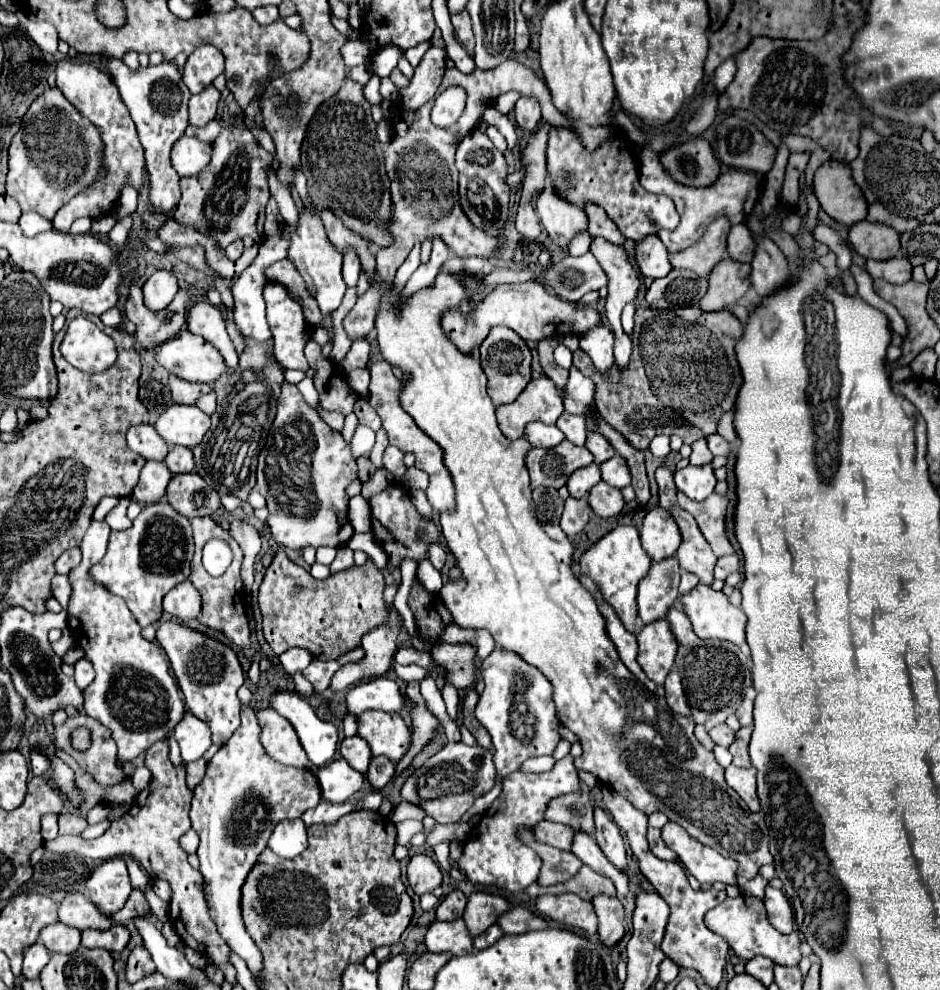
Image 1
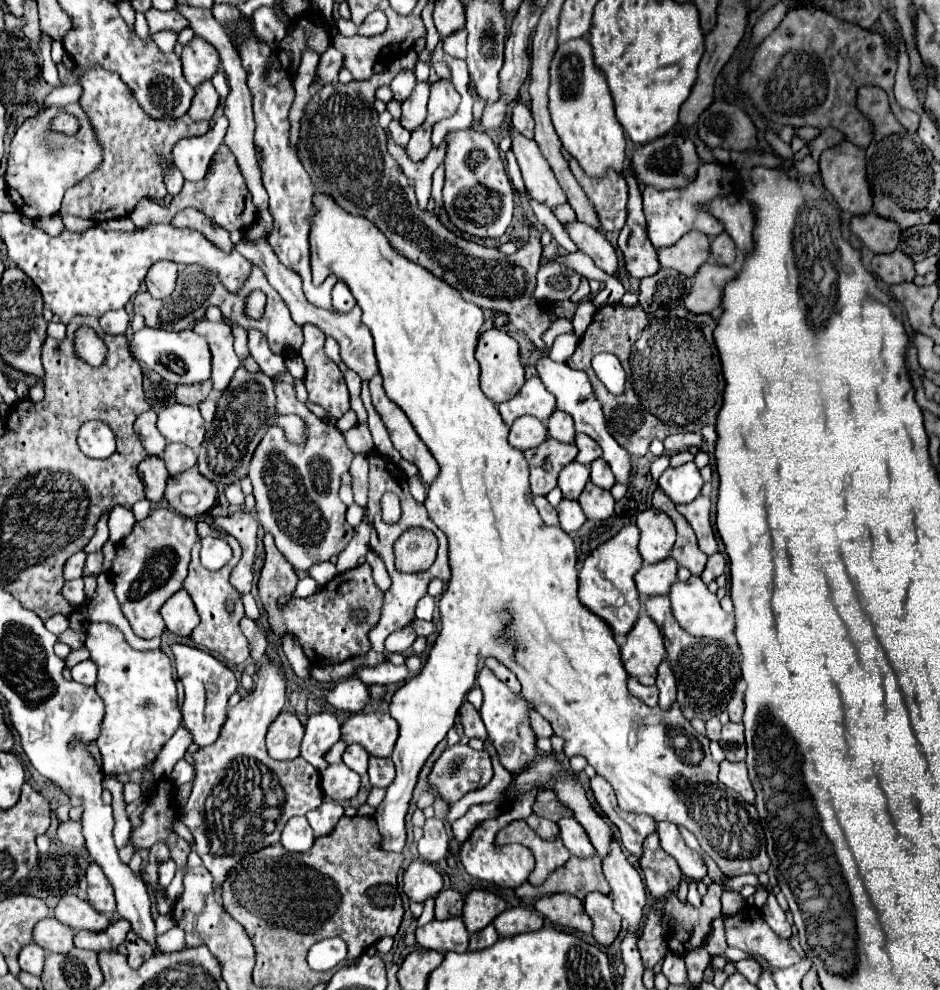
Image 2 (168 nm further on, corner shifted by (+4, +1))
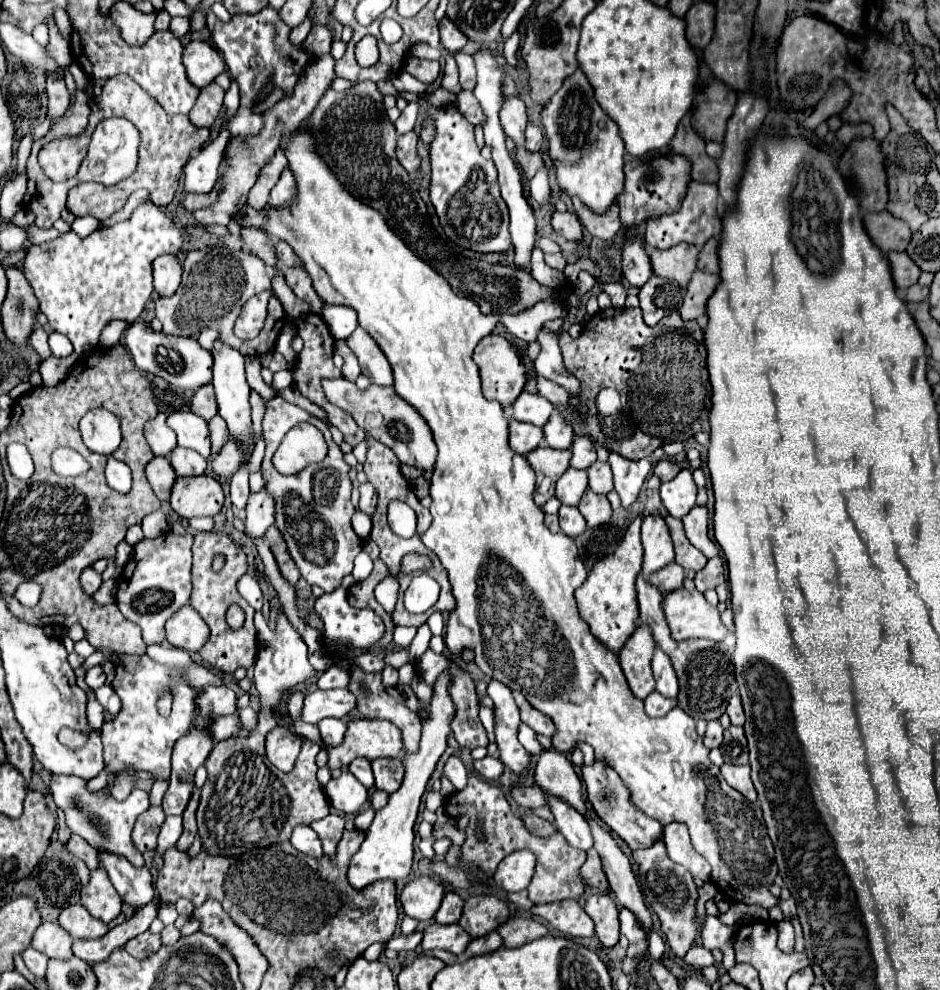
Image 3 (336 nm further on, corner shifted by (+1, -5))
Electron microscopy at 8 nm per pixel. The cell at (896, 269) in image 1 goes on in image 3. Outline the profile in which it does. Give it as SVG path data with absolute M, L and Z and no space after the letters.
M889 252L887 254L889 262L891 262L891 272L893 272L893 280L897 290L907 290L909 286L917 284L917 278L921 276L921 270L917 268L917 264L907 256L907 252Z

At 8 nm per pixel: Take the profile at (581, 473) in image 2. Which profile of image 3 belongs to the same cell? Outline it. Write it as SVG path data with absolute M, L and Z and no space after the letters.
M569 468L555 486L555 498L565 506L577 506L581 494L587 490L587 472Z

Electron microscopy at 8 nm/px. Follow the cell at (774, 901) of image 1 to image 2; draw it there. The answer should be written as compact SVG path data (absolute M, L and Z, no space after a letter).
M770 892L768 894L768 900L766 900L766 906L762 908L762 918L768 922L768 926L780 936L780 938L790 938L790 922L784 914L784 910L778 906L776 902L776 896Z

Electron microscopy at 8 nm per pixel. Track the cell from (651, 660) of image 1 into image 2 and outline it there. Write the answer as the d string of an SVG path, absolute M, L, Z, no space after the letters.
M642 614L638 618L634 628L628 632L620 652L624 668L630 676L646 686L652 686L656 682L656 668L666 656L666 650L664 638L648 614Z

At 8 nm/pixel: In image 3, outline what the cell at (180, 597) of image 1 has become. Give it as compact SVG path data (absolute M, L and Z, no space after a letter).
M189 604L169 618L165 630L167 642L187 652L199 652L209 638L209 626L205 626L205 620Z

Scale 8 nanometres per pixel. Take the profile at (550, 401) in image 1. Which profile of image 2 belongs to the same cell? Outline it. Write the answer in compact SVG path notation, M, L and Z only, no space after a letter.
M532 376L530 380L524 382L520 392L512 400L498 404L498 410L506 426L512 426L512 422L524 414L530 414L546 422L556 410L556 402L554 396L544 388L542 380L538 376Z

